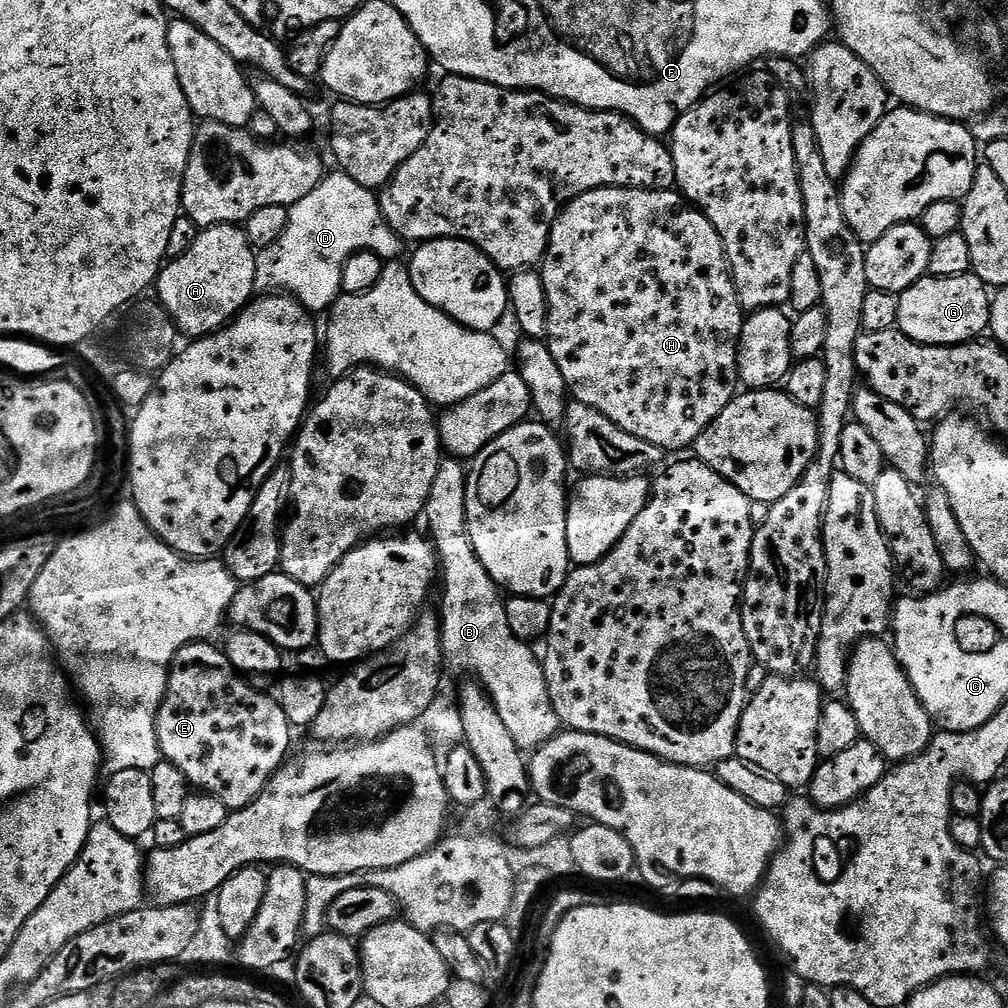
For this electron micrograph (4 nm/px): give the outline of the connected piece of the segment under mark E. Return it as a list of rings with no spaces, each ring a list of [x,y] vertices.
[[[196,640],[178,650],[168,672],[168,689],[156,719],[161,757],[178,766],[193,789],[203,789],[229,810],[254,803],[290,756],[288,747],[292,744],[293,726],[286,718],[279,699],[275,695],[267,696],[256,688],[259,687],[255,683],[234,670],[223,647],[215,648],[212,642]]]

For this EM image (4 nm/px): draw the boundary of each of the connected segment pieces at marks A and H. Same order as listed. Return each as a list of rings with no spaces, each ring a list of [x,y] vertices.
[[[215,224],[213,228],[200,231],[194,246],[186,250],[177,260],[168,260],[156,277],[154,292],[157,292],[158,303],[175,324],[177,333],[188,335],[188,338],[210,336],[219,332],[225,324],[235,318],[250,303],[255,286],[255,264],[257,253],[246,238],[243,227],[235,224]]]
[[[617,187],[590,190],[574,197],[556,215],[556,221],[552,223],[548,235],[548,249],[539,274],[546,286],[548,303],[546,343],[554,362],[558,362],[558,370],[562,370],[562,378],[566,378],[571,399],[606,414],[610,422],[622,426],[626,434],[642,438],[642,442],[650,442],[665,450],[691,449],[702,434],[702,430],[706,430],[706,426],[710,426],[710,422],[714,422],[714,418],[718,418],[718,414],[722,414],[722,410],[726,410],[726,406],[732,401],[734,395],[732,387],[737,387],[738,384],[736,347],[746,319],[745,309],[740,307],[740,299],[732,281],[722,238],[703,211],[689,204],[676,190],[656,191]]]

